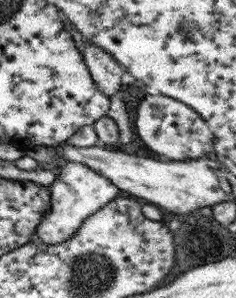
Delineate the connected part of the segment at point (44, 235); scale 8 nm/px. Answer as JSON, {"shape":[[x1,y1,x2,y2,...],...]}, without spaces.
{"shape":[[67,162,61,168,57,179,49,185,49,192,51,192,51,207,35,227,33,238,39,238,43,244,49,244,49,246,71,240,69,236,73,236,81,228,83,220,87,220,91,214,103,208,103,205,121,196,121,189,117,188,113,182,109,182,105,176,97,174,95,170,91,170,81,162]]}

